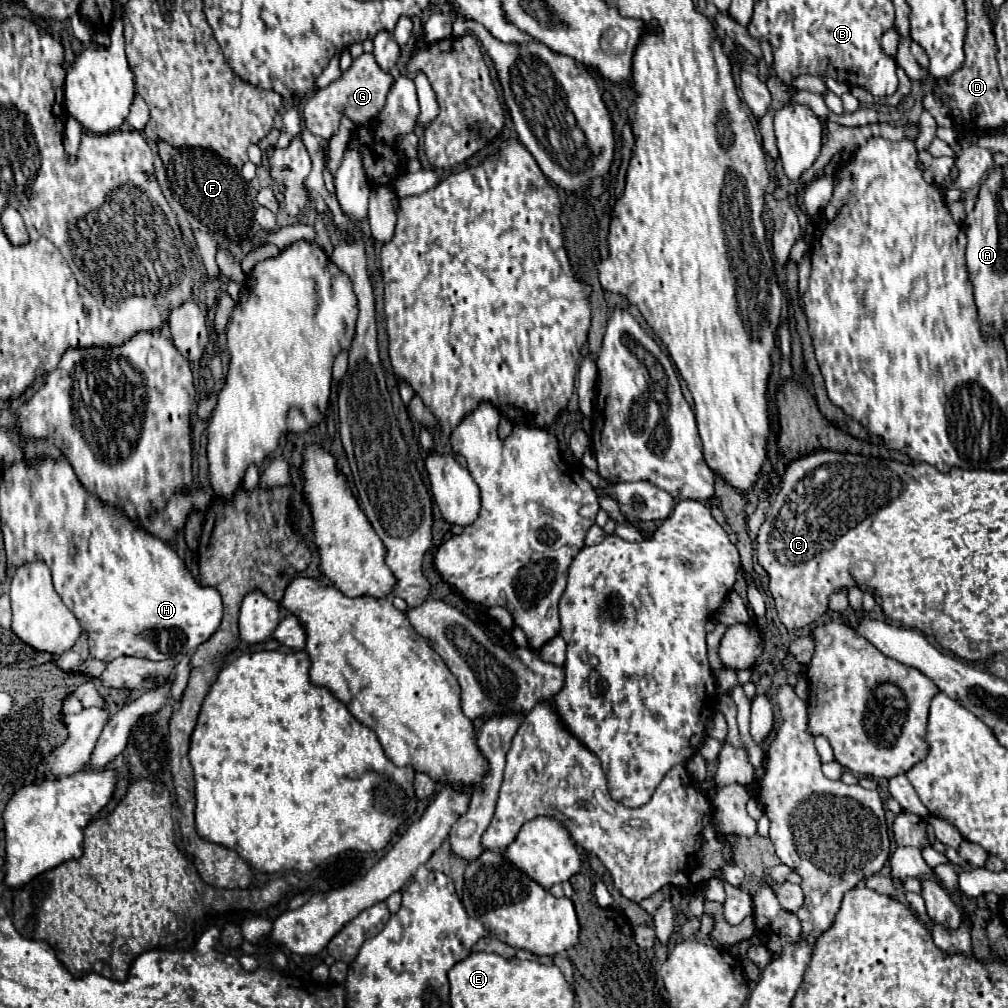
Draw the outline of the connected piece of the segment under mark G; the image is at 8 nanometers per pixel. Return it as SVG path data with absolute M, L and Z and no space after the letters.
M363 54L363 56L353 60L351 68L347 72L343 72L343 76L339 80L335 80L329 86L313 92L305 100L305 108L303 108L305 124L311 130L311 134L321 136L323 140L329 140L333 136L333 132L339 128L339 120L343 114L349 116L357 126L369 124L383 110L387 92L391 90L391 84L393 84L391 74L379 70L373 54Z

